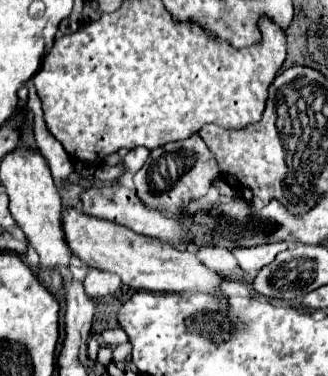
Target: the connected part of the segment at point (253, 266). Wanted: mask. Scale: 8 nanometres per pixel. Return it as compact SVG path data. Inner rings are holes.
M277 241L277 243L267 243L267 245L257 245L257 247L247 247L247 249L233 249L233 255L239 261L239 267L247 273L257 273L261 267L269 265L279 251L289 249L287 241Z

